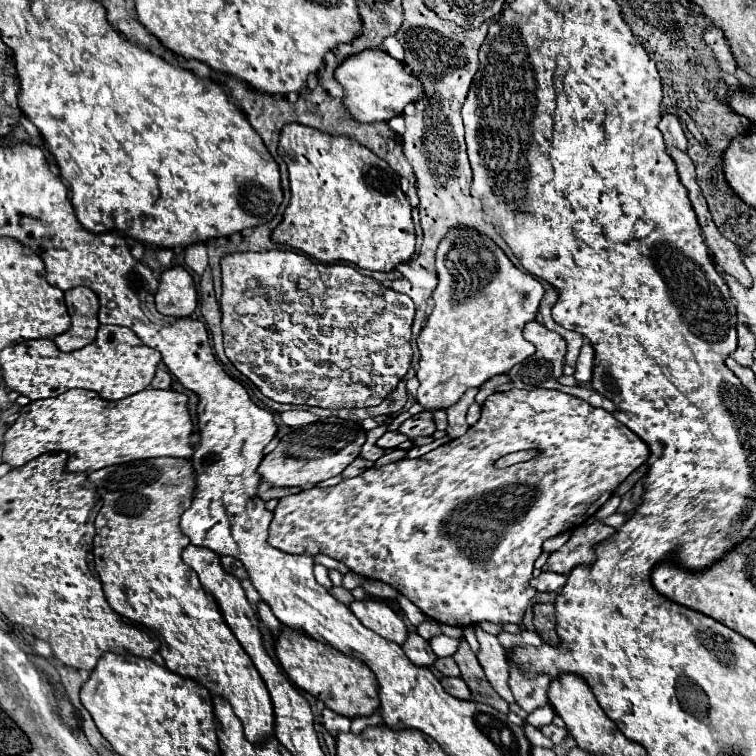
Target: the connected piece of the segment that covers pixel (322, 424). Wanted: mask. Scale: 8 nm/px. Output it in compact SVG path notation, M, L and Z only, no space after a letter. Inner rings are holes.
M325 419L307 427L293 429L279 439L279 445L265 455L257 473L277 487L301 487L311 489L319 481L339 475L351 461L355 461L365 443L365 429L355 421Z

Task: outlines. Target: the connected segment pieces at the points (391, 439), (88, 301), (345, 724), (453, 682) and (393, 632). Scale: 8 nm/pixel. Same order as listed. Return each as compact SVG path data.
M387 431L387 433L377 441L377 445L379 445L381 449L395 449L395 447L399 447L403 441L407 441L407 437L405 437L403 433L399 433L399 431Z
M75 287L65 291L65 305L71 317L71 327L63 335L57 335L53 341L61 351L69 353L95 341L99 327L99 299L89 287Z
M323 709L323 727L335 737L339 733L345 733L349 731L349 725L351 725L351 719L343 717L343 715L337 715L333 713L331 709Z
M461 677L441 679L441 685L443 685L443 689L445 689L449 695L453 695L453 697L457 697L457 699L463 699L463 701L467 701L467 699L471 697L471 693L469 693L469 687L465 685L465 681L463 681Z
M363 599L353 601L349 609L355 613L355 617L371 631L381 635L387 641L393 641L397 645L403 645L407 639L407 629L401 617L389 609L385 603L375 599Z

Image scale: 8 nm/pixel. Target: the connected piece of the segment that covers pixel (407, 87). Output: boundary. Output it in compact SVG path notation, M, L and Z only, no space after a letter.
M367 49L359 55L349 57L337 67L335 79L347 91L343 99L347 111L361 123L389 121L391 117L401 115L407 103L423 99L423 85L419 85L419 79L415 79L415 75L409 75L401 61L393 59L381 49Z

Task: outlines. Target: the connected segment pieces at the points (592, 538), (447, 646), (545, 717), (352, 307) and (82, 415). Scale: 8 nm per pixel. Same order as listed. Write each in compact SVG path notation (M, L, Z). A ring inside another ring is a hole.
M601 521L579 525L577 529L573 529L569 541L561 549L557 549L549 555L543 569L545 571L551 569L553 573L569 575L569 571L573 567L583 565L583 563L593 563L595 561L593 545L607 539L607 537L611 537L613 533L615 533L615 529L601 523Z
M439 635L439 637L433 637L429 643L431 643L431 649L437 657L451 657L457 651L459 641L461 639L451 639L447 635Z
M545 705L545 707L539 707L539 709L535 709L533 713L529 713L527 723L531 723L533 727L543 727L543 725L551 723L553 717L555 717L553 707L551 707L551 705Z
M261 251L261 253L233 253L221 259L223 269L223 295L221 295L221 313L223 313L223 345L227 359L249 377L255 387L269 399L277 403L293 403L293 405L315 405L325 409L343 409L343 407L375 407L379 405L391 391L395 391L397 383L405 377L411 365L411 323L415 315L415 305L411 297L397 293L393 289L383 287L379 281L361 275L355 267L343 263L315 263L307 255L295 251Z
M69 389L59 397L31 401L21 409L19 419L5 431L3 461L19 467L43 453L65 451L69 455L67 471L91 473L101 467L151 457L191 459L191 431L193 423L183 393L143 389L125 399L108 401L87 389Z

